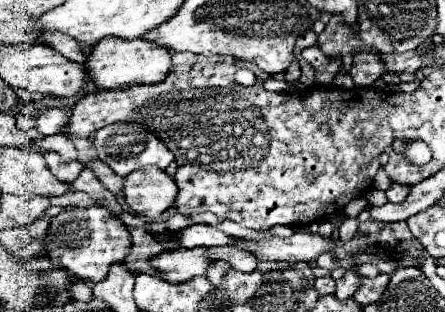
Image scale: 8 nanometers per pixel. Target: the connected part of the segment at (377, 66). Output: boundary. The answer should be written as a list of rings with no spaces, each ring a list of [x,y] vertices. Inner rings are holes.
[[[357,53],[353,55],[353,69],[349,71],[357,87],[371,87],[383,75],[383,63],[379,55]]]

